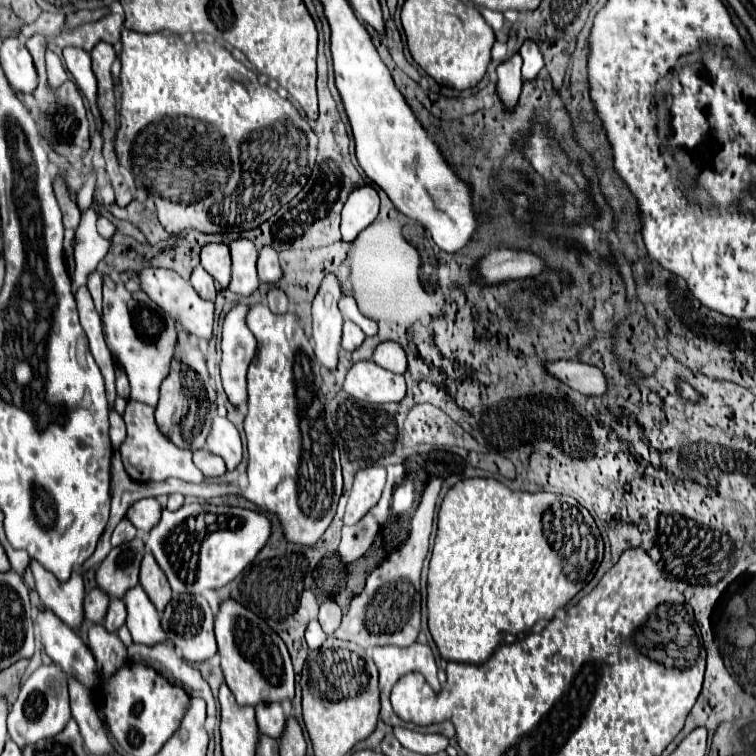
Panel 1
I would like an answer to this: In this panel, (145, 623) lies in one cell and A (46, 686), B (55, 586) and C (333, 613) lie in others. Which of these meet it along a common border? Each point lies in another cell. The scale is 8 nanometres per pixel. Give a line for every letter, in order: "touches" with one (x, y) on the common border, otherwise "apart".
A: apart
B: apart
C: apart

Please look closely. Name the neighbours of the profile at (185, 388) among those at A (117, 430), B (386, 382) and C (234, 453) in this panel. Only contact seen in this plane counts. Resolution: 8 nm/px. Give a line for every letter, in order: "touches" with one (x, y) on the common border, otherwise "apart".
A: apart
B: apart
C: touches (207, 434)

